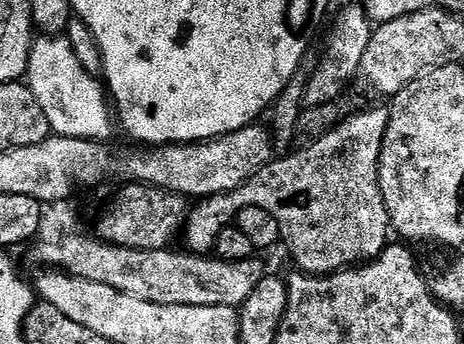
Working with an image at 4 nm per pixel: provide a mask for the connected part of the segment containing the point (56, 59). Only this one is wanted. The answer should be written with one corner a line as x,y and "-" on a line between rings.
65,37
34,38
33,46
29,48
28,89
43,109
49,130
54,136
103,141
109,133
110,104
107,102
106,88
100,82
97,84
81,68
72,45
63,38

